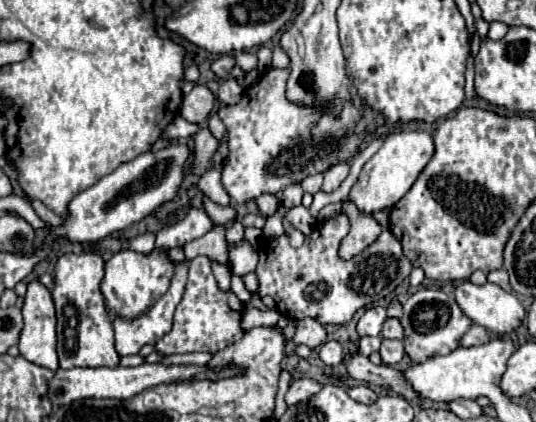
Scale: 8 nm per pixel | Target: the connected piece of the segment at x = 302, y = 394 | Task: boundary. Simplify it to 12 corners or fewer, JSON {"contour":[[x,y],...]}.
{"contour":[[299,378],[285,394],[287,406],[309,400],[323,386],[313,378]]}

